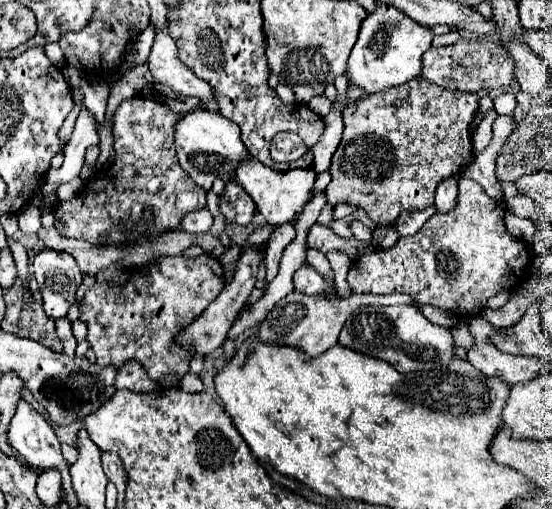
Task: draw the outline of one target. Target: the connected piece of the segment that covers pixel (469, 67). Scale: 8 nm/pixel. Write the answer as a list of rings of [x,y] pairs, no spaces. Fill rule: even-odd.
[[[460,38],[452,46],[430,48],[424,54],[422,78],[460,92],[478,92],[482,88],[496,90],[514,82],[516,66],[504,44],[496,44],[490,38]]]

